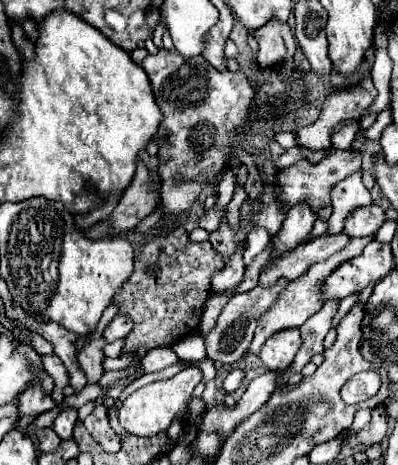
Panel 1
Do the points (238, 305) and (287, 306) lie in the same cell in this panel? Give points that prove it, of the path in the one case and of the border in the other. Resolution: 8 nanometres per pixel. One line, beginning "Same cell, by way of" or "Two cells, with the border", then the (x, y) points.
Two cells, with the border (247, 353), (248, 345), (251, 345), (253, 341), (259, 320), (261, 320), (263, 314), (273, 304), (280, 300), (290, 281)

